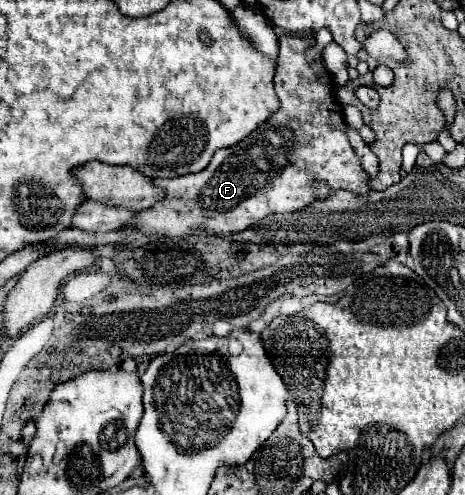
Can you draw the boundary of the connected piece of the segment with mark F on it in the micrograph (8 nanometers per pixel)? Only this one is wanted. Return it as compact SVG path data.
M282 34L278 38L280 42L280 54L278 54L278 66L274 74L274 88L280 98L280 108L268 122L260 124L252 134L248 134L240 144L222 148L212 156L212 162L198 174L188 174L180 178L160 178L154 180L156 186L166 190L166 200L158 202L154 208L142 210L136 218L134 226L126 226L124 232L140 230L142 234L160 234L168 238L182 238L192 234L232 234L242 232L262 220L268 214L284 214L302 210L304 206L312 204L316 200L316 188L314 182L324 182L330 186L330 190L348 190L356 196L364 196L370 192L370 176L360 164L360 158L356 156L354 148L348 142L348 136L344 132L344 106L336 102L336 82L330 76L330 72L324 66L322 58L316 58L314 62L306 60L306 50L316 44L314 36L292 36Z

